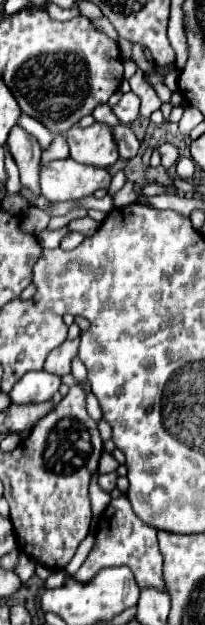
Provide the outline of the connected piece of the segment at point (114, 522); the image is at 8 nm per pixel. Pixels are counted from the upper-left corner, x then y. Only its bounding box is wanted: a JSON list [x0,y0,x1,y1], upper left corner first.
[73,496,165,590]

